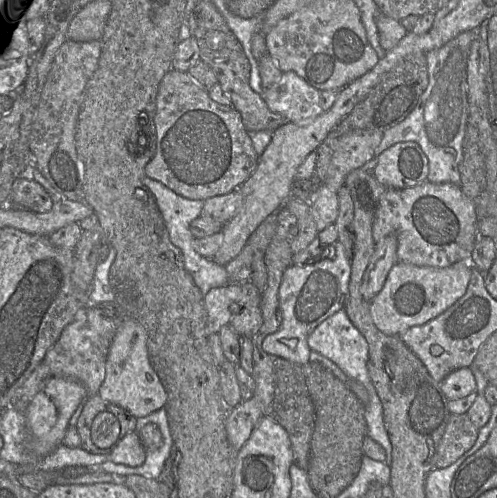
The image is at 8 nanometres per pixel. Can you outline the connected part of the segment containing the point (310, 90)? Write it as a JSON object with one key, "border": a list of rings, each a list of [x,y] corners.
{"border":[[[292,71],[283,72],[273,85],[266,88],[263,98],[269,110],[280,114],[291,123],[304,123],[324,112],[319,103],[320,91]]]}

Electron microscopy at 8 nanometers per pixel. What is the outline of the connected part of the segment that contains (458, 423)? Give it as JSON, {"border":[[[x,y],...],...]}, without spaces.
{"border":[[[467,413],[451,415],[434,457],[434,468],[453,464],[475,444],[479,434]]]}

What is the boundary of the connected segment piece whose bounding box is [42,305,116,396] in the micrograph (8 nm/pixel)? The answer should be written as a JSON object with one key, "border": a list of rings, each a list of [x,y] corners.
{"border":[[[87,305],[64,328],[42,362],[49,367],[52,376],[73,379],[84,386],[87,396],[98,395],[105,378],[106,359],[115,332],[115,326],[102,315],[96,305]]]}

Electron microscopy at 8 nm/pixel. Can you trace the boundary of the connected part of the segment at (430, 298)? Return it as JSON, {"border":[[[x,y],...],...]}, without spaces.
{"border":[[[459,261],[447,267],[422,267],[397,262],[389,271],[381,291],[370,302],[374,324],[387,335],[399,336],[413,326],[429,322],[466,293],[473,267],[469,261]]]}

